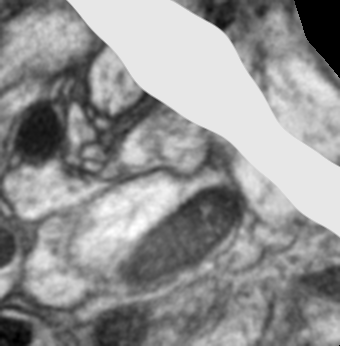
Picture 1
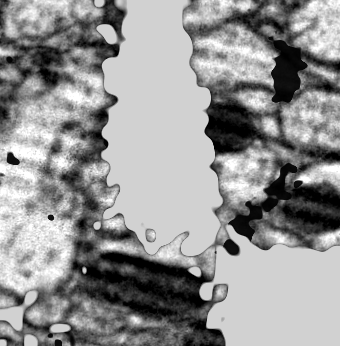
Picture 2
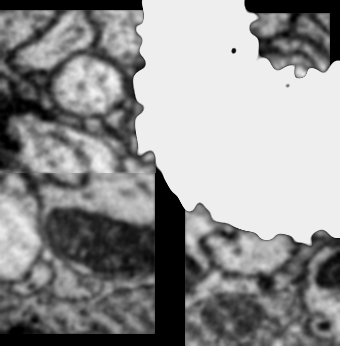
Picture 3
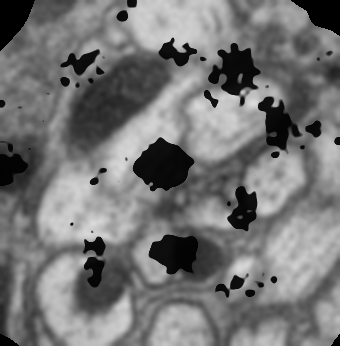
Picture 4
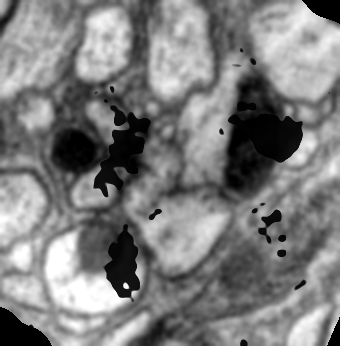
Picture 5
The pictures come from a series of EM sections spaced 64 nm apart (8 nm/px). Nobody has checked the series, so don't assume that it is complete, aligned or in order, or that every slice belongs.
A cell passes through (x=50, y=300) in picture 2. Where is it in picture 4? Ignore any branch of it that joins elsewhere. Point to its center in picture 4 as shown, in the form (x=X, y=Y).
(x=114, y=36)

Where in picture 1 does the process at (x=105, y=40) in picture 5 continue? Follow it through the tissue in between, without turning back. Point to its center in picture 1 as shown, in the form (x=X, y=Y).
(x=112, y=82)

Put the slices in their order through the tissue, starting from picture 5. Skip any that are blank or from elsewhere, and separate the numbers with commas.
5, 4, 3, 1, 2

